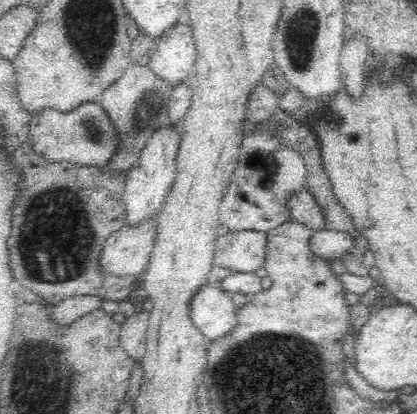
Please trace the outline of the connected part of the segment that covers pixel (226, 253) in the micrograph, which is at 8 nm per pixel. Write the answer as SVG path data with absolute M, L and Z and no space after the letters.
M243 230L229 231L216 239L214 266L232 273L253 273L263 267L267 245L264 232Z

